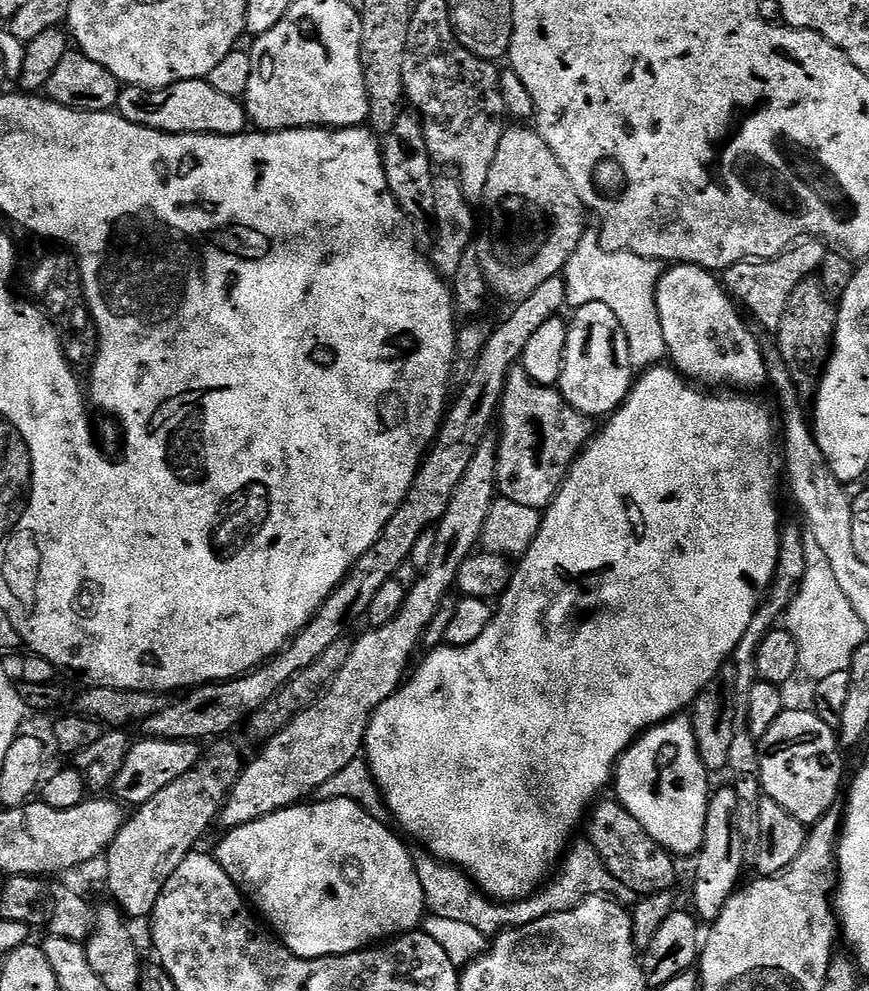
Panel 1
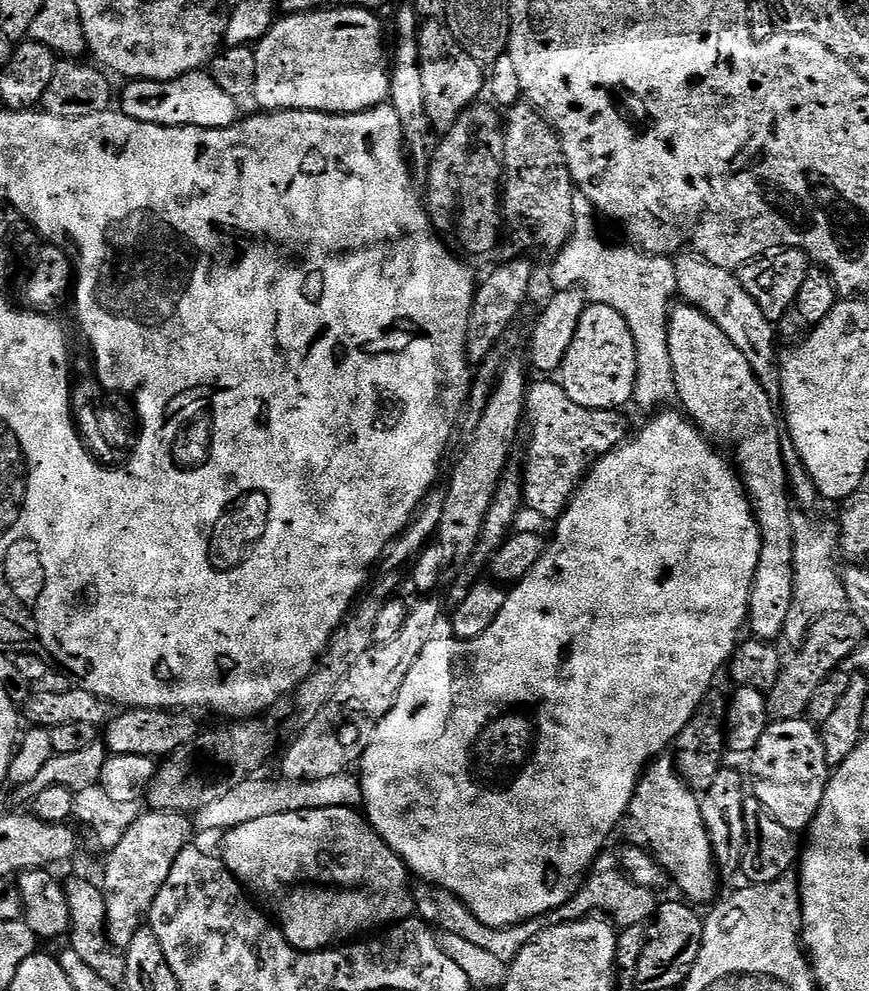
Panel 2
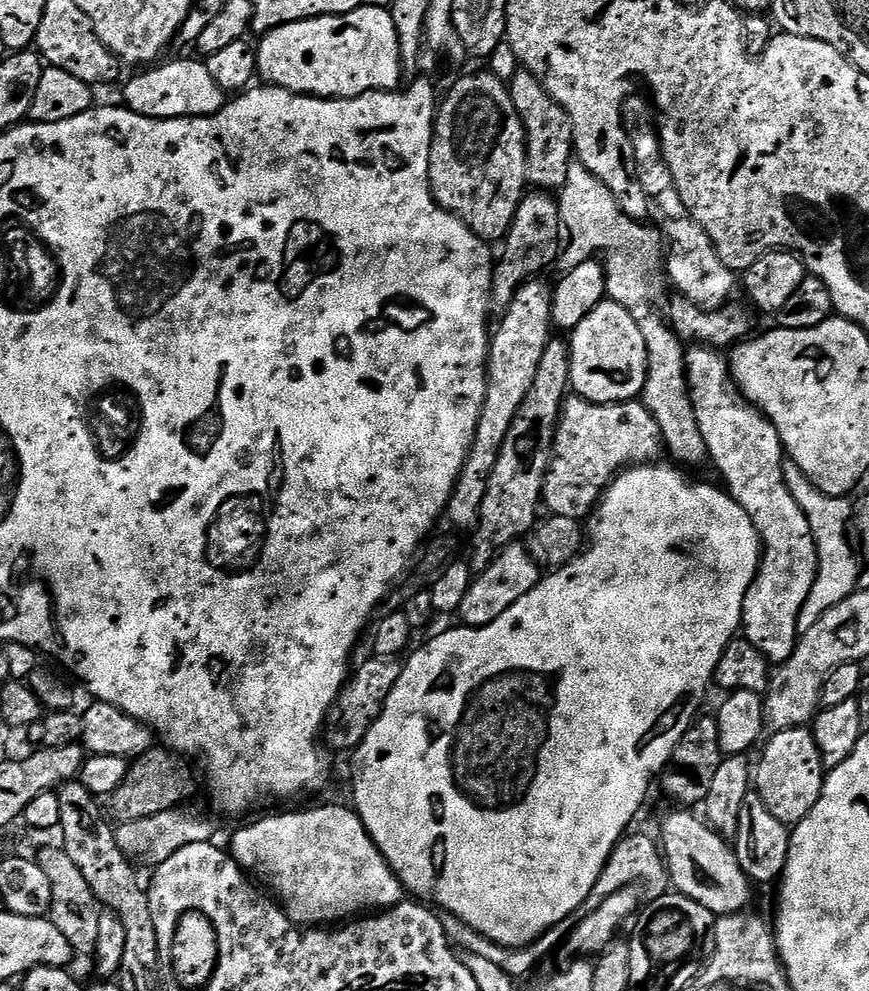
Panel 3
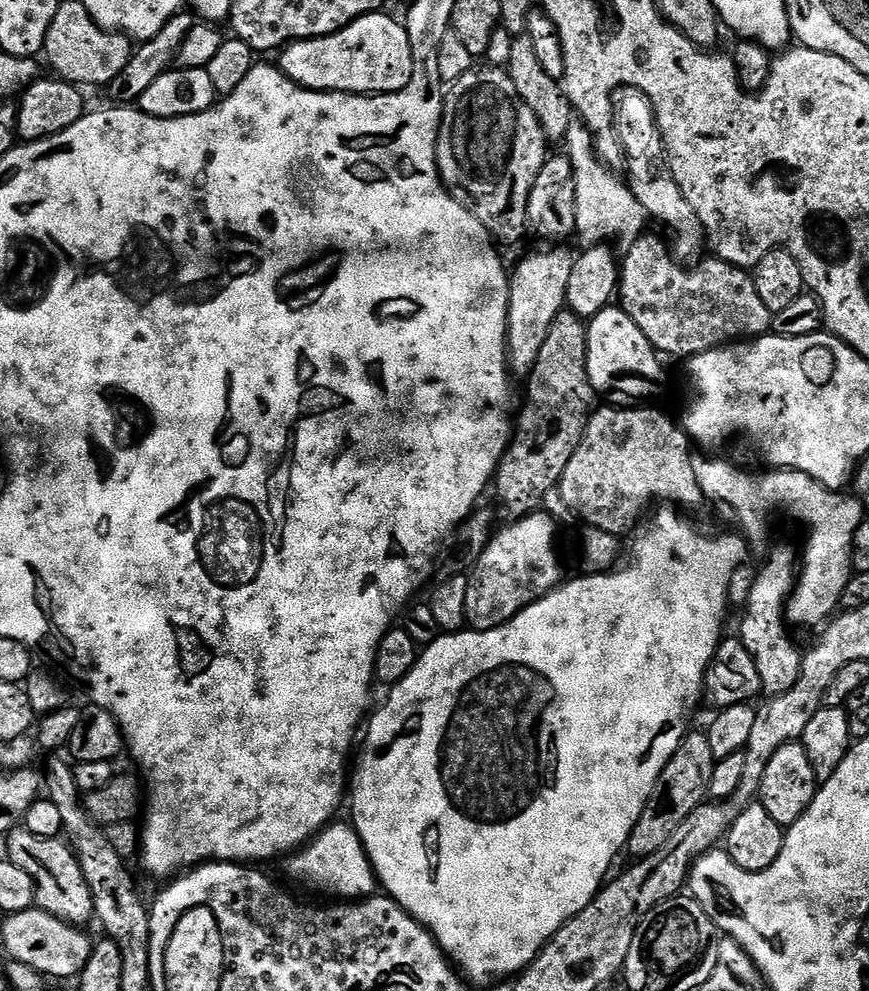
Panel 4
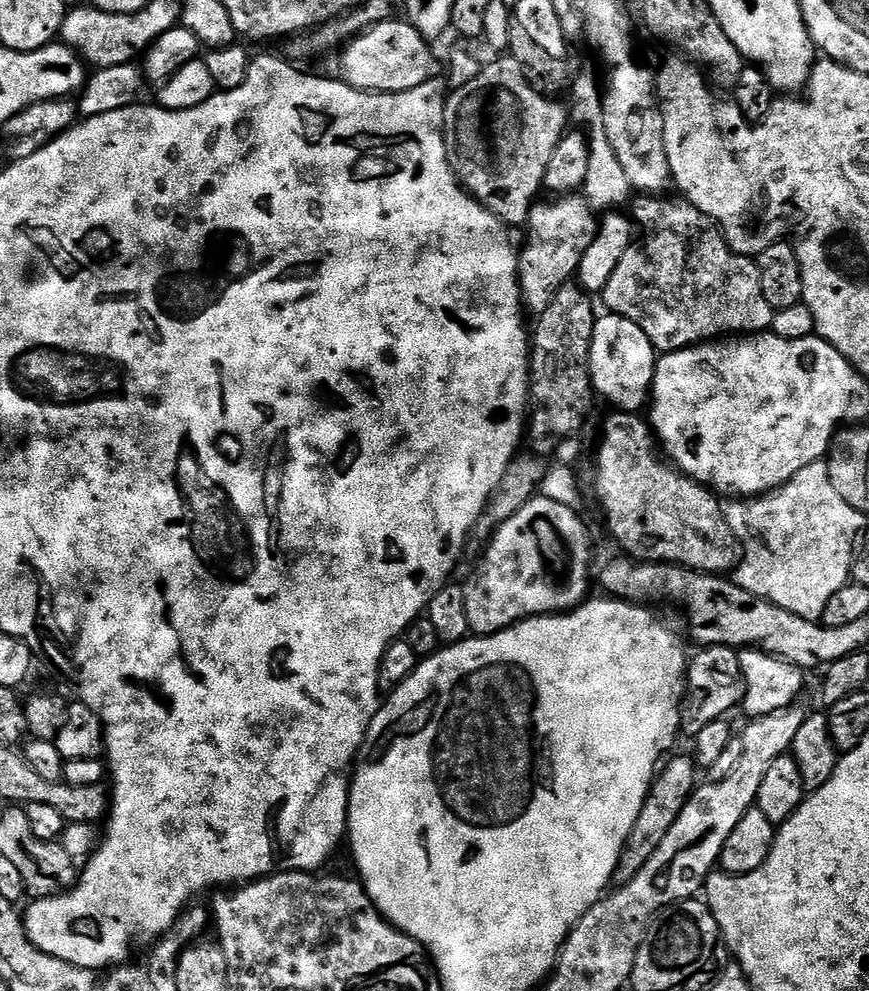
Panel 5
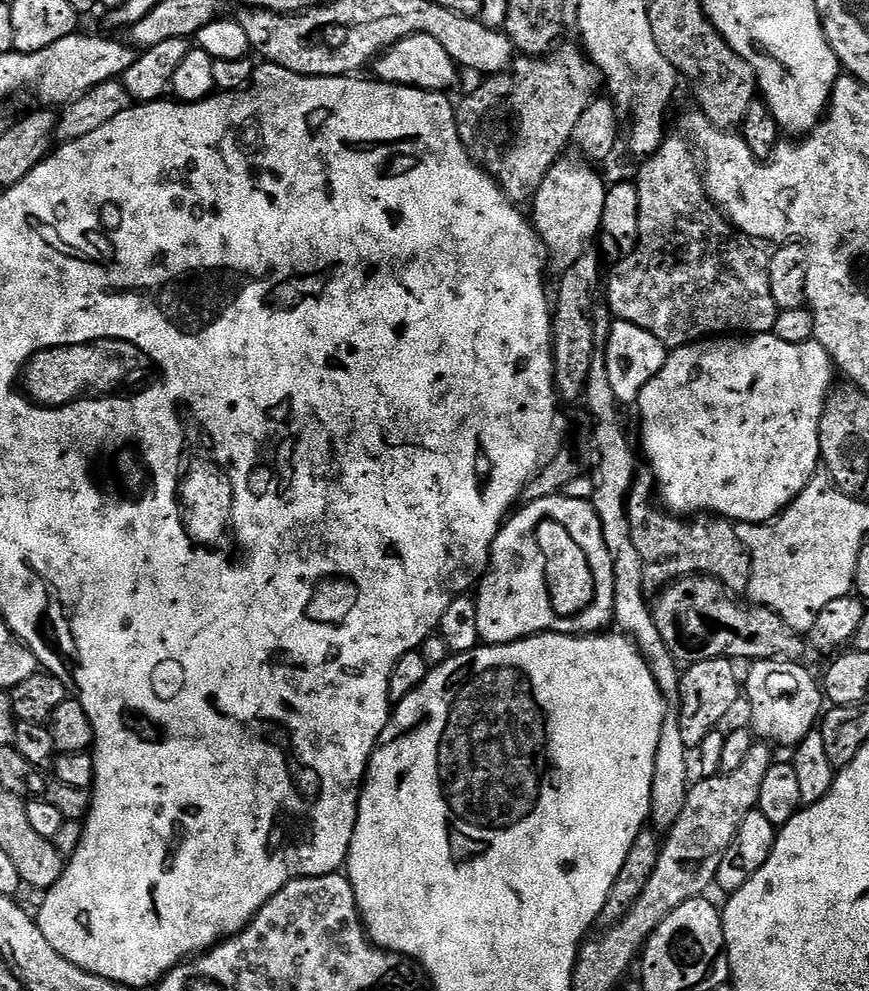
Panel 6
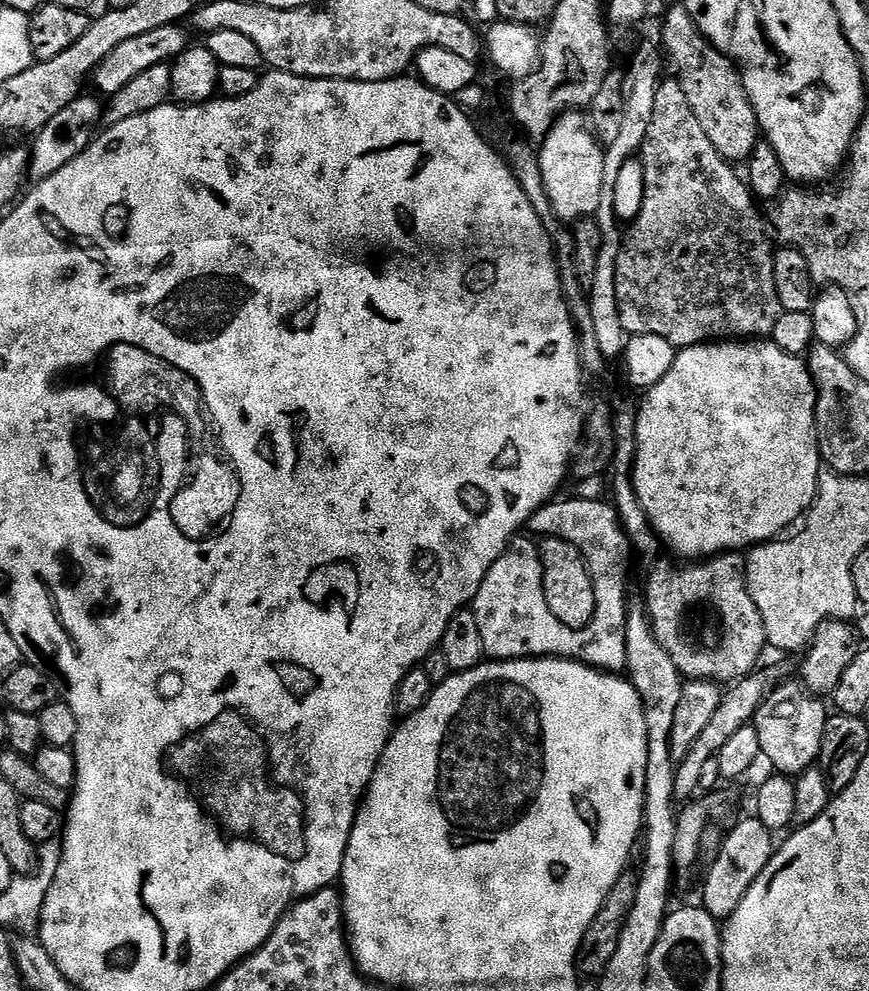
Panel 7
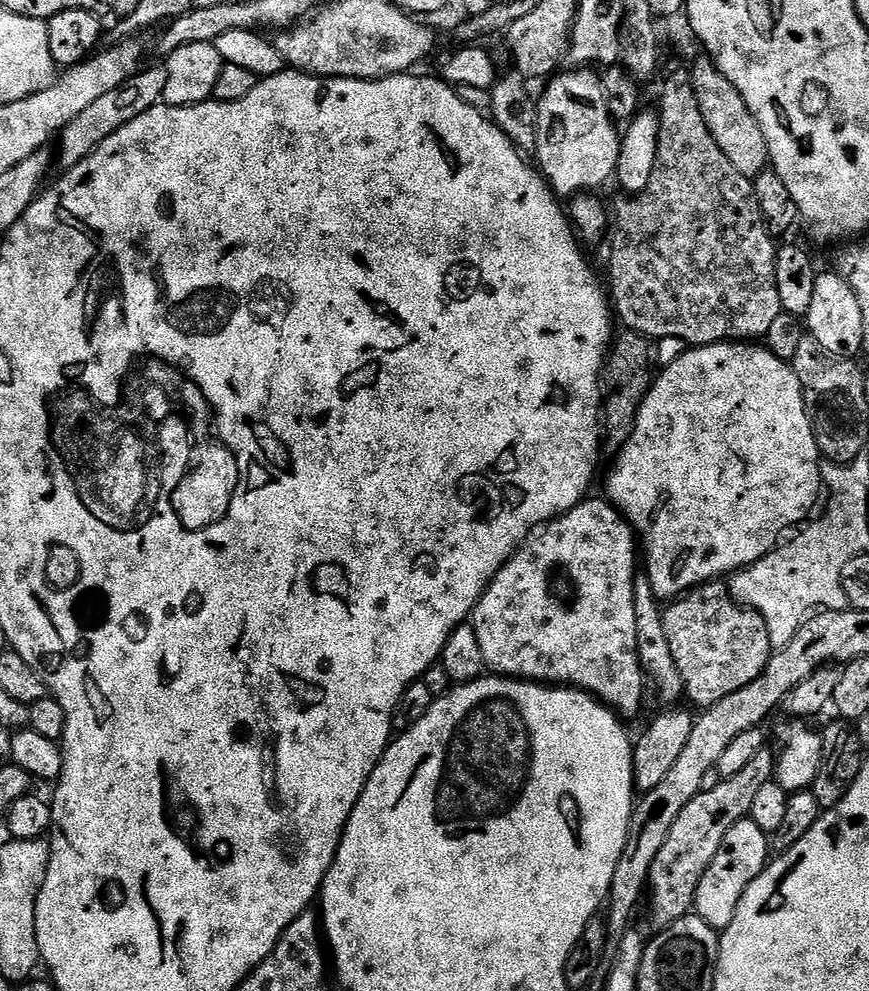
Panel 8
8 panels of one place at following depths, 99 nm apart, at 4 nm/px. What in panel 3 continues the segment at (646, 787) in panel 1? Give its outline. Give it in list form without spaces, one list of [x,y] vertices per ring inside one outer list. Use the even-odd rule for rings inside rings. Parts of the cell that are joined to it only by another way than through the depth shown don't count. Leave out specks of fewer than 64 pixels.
[[[688,810],[676,811],[680,812],[670,813],[660,828],[664,835],[662,855],[671,887],[679,895],[706,906],[706,910],[716,913],[717,917],[743,913],[752,896],[753,885],[740,868],[733,845],[712,831],[699,815],[691,816]]]

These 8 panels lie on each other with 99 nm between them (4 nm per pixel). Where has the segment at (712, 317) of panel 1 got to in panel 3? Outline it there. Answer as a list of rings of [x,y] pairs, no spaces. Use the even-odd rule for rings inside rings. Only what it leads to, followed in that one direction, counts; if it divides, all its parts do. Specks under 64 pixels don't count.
[[[692,346],[687,349],[684,369],[688,371],[688,393],[694,406],[694,418],[698,418],[698,430],[702,430],[702,442],[706,442],[707,459],[712,460],[713,466],[720,471],[720,476],[724,479],[723,487],[738,502],[738,506],[746,510],[750,522],[754,522],[754,530],[758,530],[760,535],[760,568],[742,602],[742,636],[751,642],[754,650],[758,650],[768,659],[769,665],[779,666],[788,661],[790,654],[794,654],[796,641],[801,633],[798,628],[798,614],[810,598],[819,566],[815,536],[811,532],[806,514],[798,506],[798,502],[794,502],[794,497],[786,486],[786,453],[778,430],[756,405],[748,403],[741,396],[740,389],[730,379],[725,357],[723,360],[720,356],[723,355],[717,349],[707,346]]]

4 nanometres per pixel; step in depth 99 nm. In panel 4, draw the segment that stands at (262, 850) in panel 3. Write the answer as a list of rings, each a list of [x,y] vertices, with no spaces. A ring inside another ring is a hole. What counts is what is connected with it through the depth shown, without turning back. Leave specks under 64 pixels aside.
[[[333,822],[303,848],[287,857],[288,872],[300,884],[309,884],[316,892],[325,892],[328,898],[339,898],[344,902],[355,902],[367,898],[377,891],[376,871],[360,841],[359,834],[351,823]]]

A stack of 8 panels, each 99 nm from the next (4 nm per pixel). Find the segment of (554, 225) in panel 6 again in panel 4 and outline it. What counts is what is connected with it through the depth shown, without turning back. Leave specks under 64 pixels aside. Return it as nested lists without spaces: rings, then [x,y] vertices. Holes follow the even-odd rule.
[[[552,246],[549,252],[532,252],[525,260],[520,260],[510,272],[508,286],[508,366],[513,373],[521,378],[527,377],[538,358],[542,342],[546,341],[547,331],[550,330],[554,318],[566,308],[566,286],[570,286],[573,253],[568,253],[564,246]]]

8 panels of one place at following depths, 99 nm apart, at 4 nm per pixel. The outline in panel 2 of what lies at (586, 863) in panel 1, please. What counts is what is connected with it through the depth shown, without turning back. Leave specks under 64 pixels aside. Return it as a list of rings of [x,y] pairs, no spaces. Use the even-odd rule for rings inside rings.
[[[601,854],[596,857],[596,862],[592,865],[584,883],[567,900],[563,908],[556,908],[545,914],[543,918],[527,920],[521,924],[514,924],[509,928],[488,927],[476,918],[472,911],[450,890],[437,886],[420,886],[424,888],[417,887],[415,889],[414,912],[419,919],[435,926],[443,933],[453,932],[458,934],[462,938],[466,938],[468,942],[474,942],[474,946],[482,946],[482,950],[495,954],[497,958],[502,958],[505,962],[511,962],[539,932],[546,930],[550,924],[565,924],[571,920],[582,920],[585,916],[591,916],[599,912],[604,914],[616,912],[614,924],[617,929],[638,924],[645,925],[656,914],[658,907],[657,893],[646,886],[632,883],[630,877],[625,873],[621,861],[617,857],[615,860],[614,857],[608,855]]]

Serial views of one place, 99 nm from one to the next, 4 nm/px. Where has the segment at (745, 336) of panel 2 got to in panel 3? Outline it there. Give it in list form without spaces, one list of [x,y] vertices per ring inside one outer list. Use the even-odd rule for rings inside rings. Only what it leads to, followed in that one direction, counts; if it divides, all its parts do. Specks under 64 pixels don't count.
[[[686,220],[684,224],[670,224],[664,228],[664,236],[667,240],[665,273],[669,283],[676,286],[675,291],[708,311],[725,307],[735,286],[738,286],[738,278],[722,262],[713,246],[713,240],[702,230],[700,224],[693,220]]]

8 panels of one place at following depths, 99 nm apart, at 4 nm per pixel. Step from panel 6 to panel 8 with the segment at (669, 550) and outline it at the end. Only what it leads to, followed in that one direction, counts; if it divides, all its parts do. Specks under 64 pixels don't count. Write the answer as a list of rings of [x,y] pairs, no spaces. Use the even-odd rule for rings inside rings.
[[[709,580],[707,584],[699,584],[697,588],[692,588],[685,592],[683,596],[671,601],[663,609],[663,615],[667,641],[670,642],[674,662],[677,663],[678,672],[681,674],[684,683],[684,696],[688,700],[689,698],[692,699],[697,704],[697,709],[703,710],[714,706],[714,702],[722,702],[722,698],[726,698],[726,694],[734,694],[734,690],[742,690],[742,686],[750,686],[750,682],[754,682],[754,678],[758,678],[770,662],[774,649],[770,642],[770,630],[766,630],[766,622],[762,618],[762,614],[758,614],[753,608],[745,608],[743,604],[738,603],[733,598],[732,593],[728,591],[727,583],[720,580]]]

